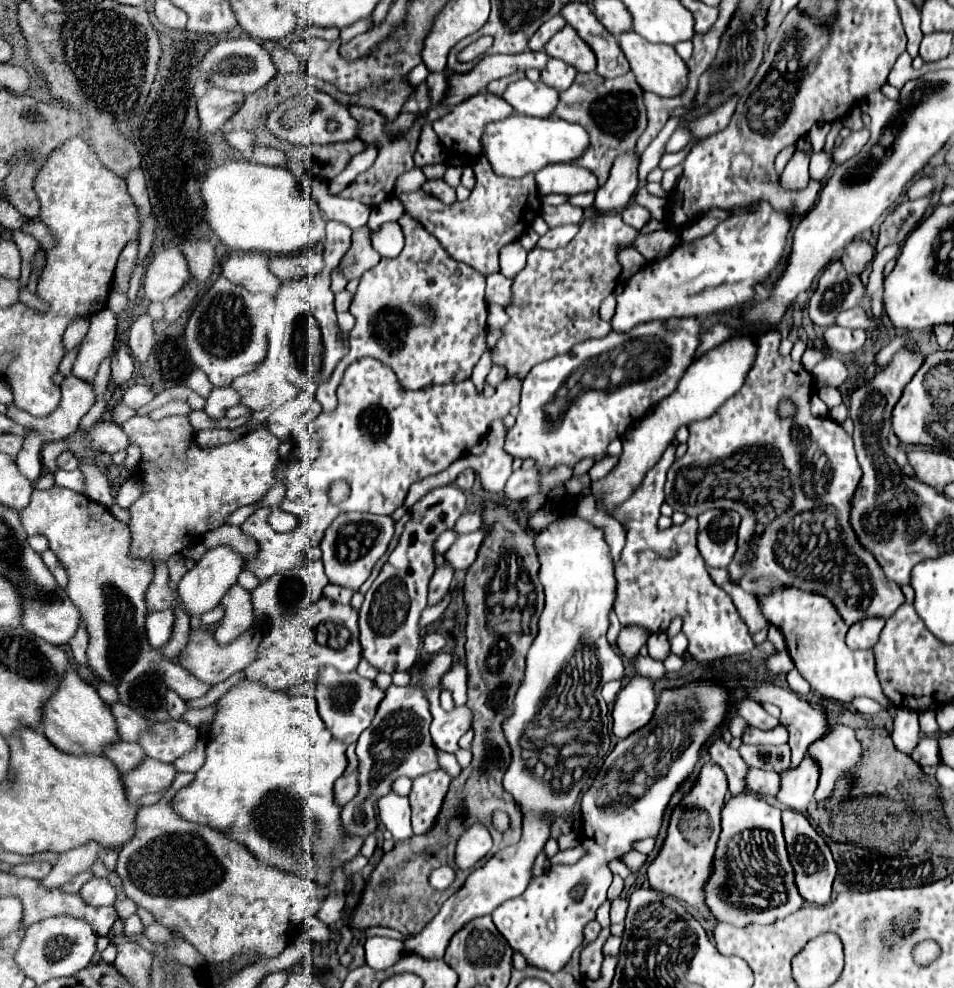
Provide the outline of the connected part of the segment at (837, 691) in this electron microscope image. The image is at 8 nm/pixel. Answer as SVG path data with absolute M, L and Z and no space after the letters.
M775 588L775 592L761 596L759 602L765 618L785 636L795 668L815 692L819 692L823 698L833 698L839 702L851 702L855 696L867 696L885 704L887 708L891 706L875 674L875 656L871 652L853 652L847 648L845 632L849 626L843 622L831 600L799 588Z

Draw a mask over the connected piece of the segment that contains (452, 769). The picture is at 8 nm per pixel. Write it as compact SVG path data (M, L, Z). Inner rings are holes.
M437 750L437 752L439 752L439 766L441 766L451 778L455 778L455 776L461 772L461 766L459 766L455 754L447 754L447 752L441 752L441 750Z

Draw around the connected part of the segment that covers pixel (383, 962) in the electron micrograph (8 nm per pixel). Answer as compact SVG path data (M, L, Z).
M371 936L365 942L367 966L371 966L375 970L387 970L387 968L395 966L405 954L407 954L407 950L405 950L401 940Z

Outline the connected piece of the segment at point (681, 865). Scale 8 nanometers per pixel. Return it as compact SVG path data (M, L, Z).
M715 762L705 764L703 770L699 772L699 778L697 778L693 790L683 798L683 804L673 810L669 834L667 834L667 840L665 840L661 852L657 854L657 858L653 862L647 864L647 876L649 876L649 884L653 890L659 890L659 892L665 892L665 894L671 894L671 896L683 900L685 904L695 908L707 922L711 922L711 920L709 920L709 908L705 904L703 888L707 884L707 876L711 876L711 860L715 858L715 844L721 834L721 808L725 804L725 796L727 796L725 772Z

